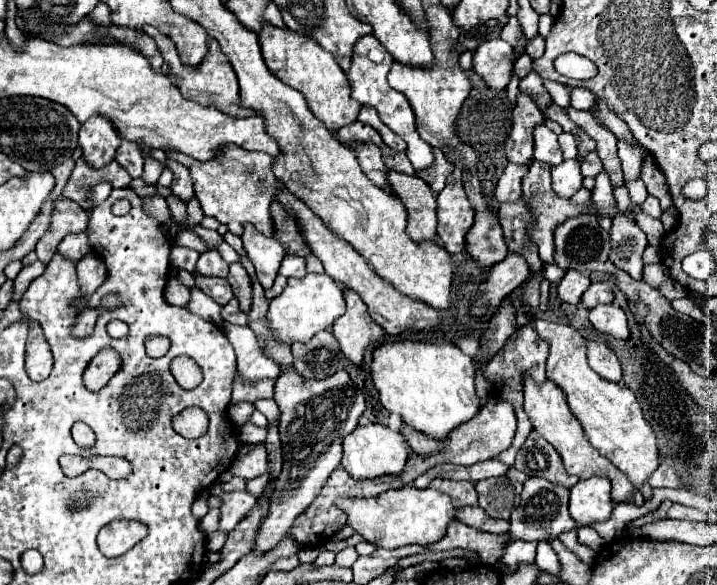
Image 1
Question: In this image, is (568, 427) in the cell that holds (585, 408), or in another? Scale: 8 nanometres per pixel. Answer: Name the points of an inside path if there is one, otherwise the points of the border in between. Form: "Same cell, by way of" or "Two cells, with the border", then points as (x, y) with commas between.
Two cells, with the border (563, 392), (571, 414), (574, 414), (574, 417), (580, 422), (591, 444)

